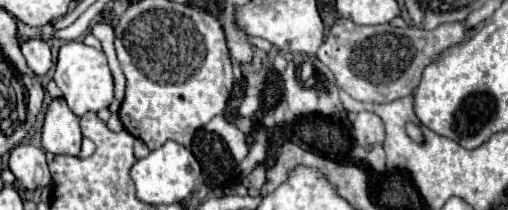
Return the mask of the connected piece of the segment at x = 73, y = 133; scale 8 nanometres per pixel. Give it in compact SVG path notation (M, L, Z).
M53 98L43 124L43 150L77 156L81 152L81 140L79 116L71 112L63 98Z

